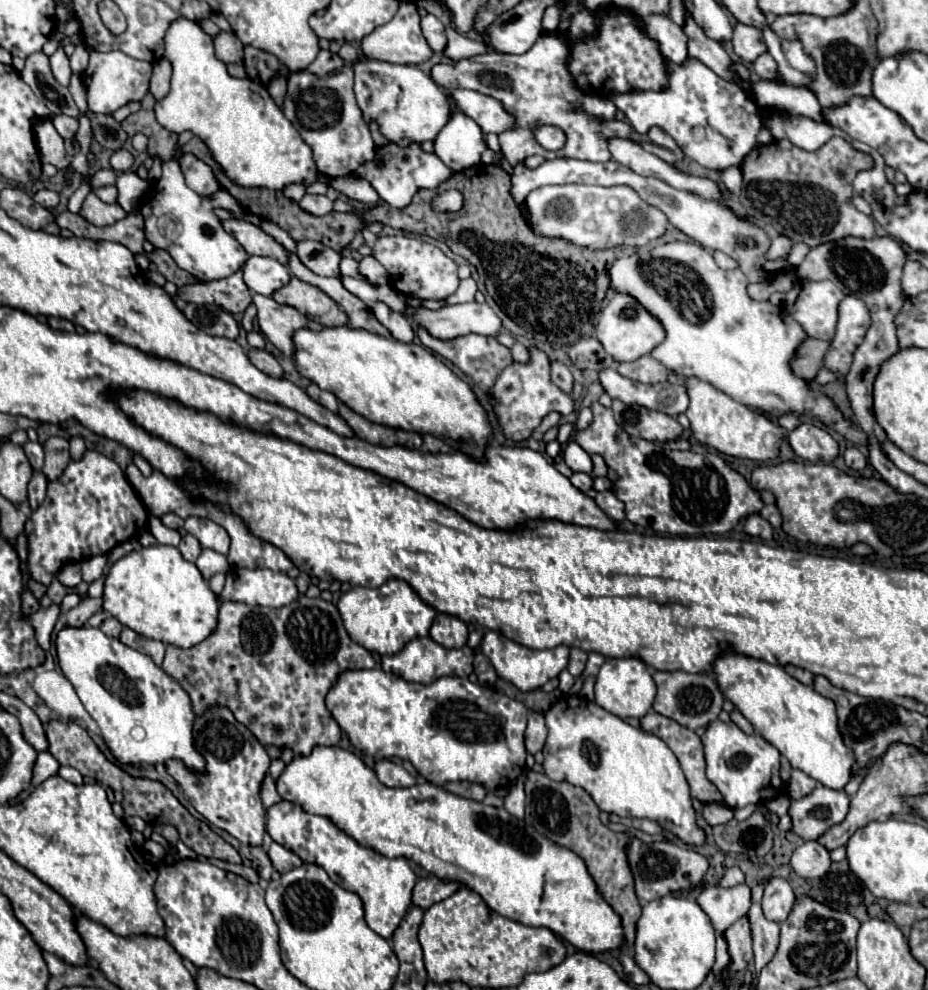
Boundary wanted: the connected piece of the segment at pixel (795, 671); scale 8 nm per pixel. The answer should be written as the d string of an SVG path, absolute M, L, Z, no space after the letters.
M786 665L784 669L786 669L786 673L788 673L788 675L792 675L794 679L798 679L800 683L804 683L804 685L812 685L812 679L814 679L814 675L812 675L810 671L806 671L806 669L800 669L800 667L794 667L794 665Z

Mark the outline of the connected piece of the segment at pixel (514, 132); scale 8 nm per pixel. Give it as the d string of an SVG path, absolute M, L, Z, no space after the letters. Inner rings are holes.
M544 35L522 55L506 55L488 51L458 63L438 63L430 69L430 77L442 89L472 89L494 97L502 103L506 113L514 115L514 129L500 133L500 149L510 165L522 163L530 155L542 155L544 159L572 157L586 161L610 161L608 137L630 137L632 127L624 121L602 121L582 111L584 93L574 85L574 77L568 71L568 47L562 39ZM534 125L558 125L566 133L566 145L560 151L546 151L532 139Z

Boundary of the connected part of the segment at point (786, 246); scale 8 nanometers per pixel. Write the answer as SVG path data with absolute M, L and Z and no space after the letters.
M778 235L776 239L772 239L772 247L770 247L770 251L768 251L768 259L778 259L778 257L784 257L784 255L788 255L790 253L790 249L792 249L792 239L788 239L788 237L784 237L784 235Z

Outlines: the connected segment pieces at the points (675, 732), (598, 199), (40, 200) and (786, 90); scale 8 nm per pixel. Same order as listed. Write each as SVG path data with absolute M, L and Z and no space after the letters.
M648 711L648 713L640 719L640 729L646 731L646 733L650 733L650 735L660 737L660 739L672 749L672 753L678 757L680 767L682 767L682 771L684 771L684 775L686 775L686 779L688 779L690 795L692 795L694 799L698 799L698 801L702 801L702 803L722 801L720 791L718 791L718 789L708 781L708 777L706 777L706 763L704 763L704 753L702 753L702 741L700 741L700 737L698 737L692 729L686 729L686 727L678 725L676 721L672 721L672 719L668 719L668 717L662 717L662 715L654 713L654 711Z
M546 185L534 189L524 203L524 219L534 233L542 237L558 237L588 249L618 249L622 245L646 247L668 229L668 217L654 205L642 201L628 185Z
M40 189L36 195L34 195L34 201L46 209L54 209L58 205L58 193L56 191L50 191L50 189Z
M760 81L752 85L752 99L760 107L774 107L782 113L806 115L814 121L822 119L822 107L812 91L804 87L790 87L790 85L776 85L774 81Z

